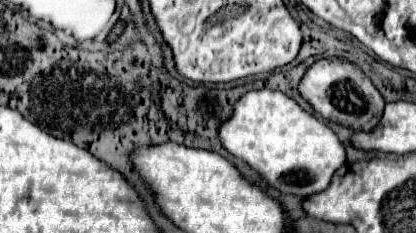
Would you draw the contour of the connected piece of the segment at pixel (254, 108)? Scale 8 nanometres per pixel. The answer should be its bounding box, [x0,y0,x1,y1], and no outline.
[221,90,345,196]

